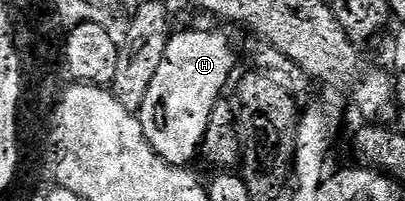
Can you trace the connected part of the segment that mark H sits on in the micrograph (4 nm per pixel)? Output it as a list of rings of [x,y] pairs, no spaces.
[[[185,29],[182,33],[174,32],[167,43],[167,51],[163,51],[163,63],[159,63],[159,71],[155,71],[155,79],[151,79],[151,87],[147,87],[147,99],[143,99],[139,116],[143,135],[147,135],[147,143],[169,165],[185,167],[197,153],[201,140],[210,132],[209,116],[213,114],[217,102],[222,100],[225,84],[233,73],[233,64],[237,57],[233,54],[233,45],[225,33],[217,29]]]

